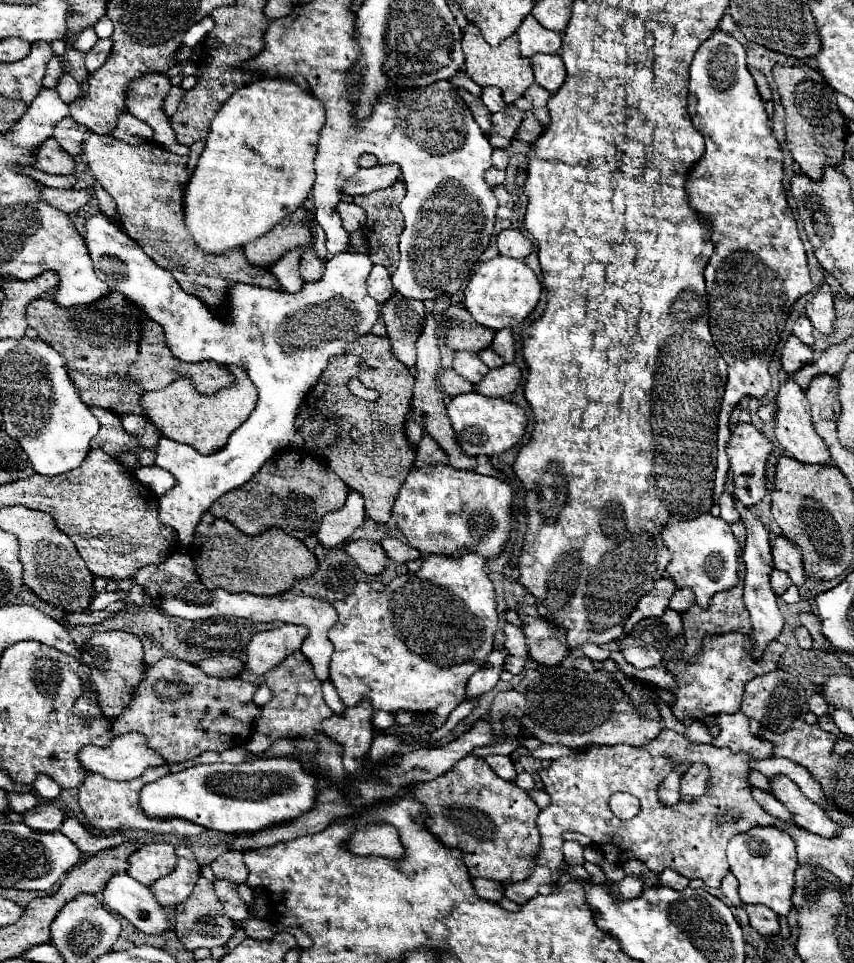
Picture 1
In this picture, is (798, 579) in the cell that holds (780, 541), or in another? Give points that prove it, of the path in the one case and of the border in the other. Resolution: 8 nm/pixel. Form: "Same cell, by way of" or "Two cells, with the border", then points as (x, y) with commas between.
Same cell, by way of (798, 574)

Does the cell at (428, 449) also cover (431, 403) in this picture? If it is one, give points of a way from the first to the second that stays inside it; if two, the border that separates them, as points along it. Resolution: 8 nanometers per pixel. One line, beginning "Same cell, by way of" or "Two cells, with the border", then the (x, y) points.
Two cells, with the border (425, 434), (430, 435), (442, 448), (442, 451), (448, 456), (449, 464)

